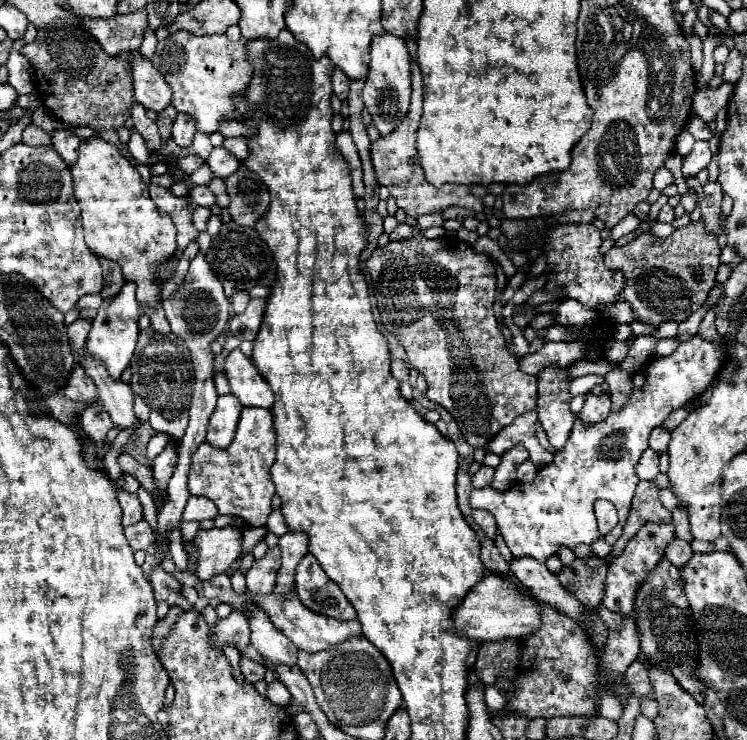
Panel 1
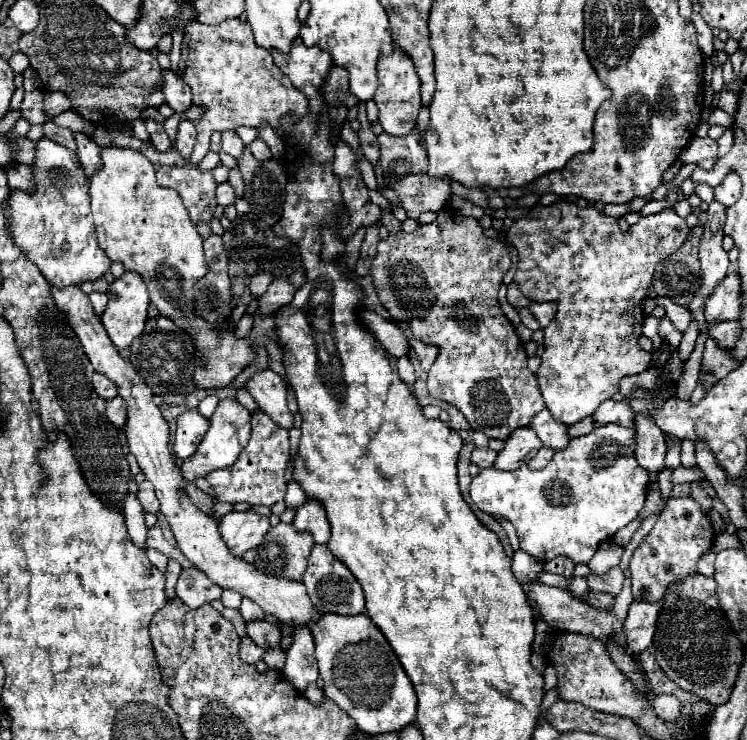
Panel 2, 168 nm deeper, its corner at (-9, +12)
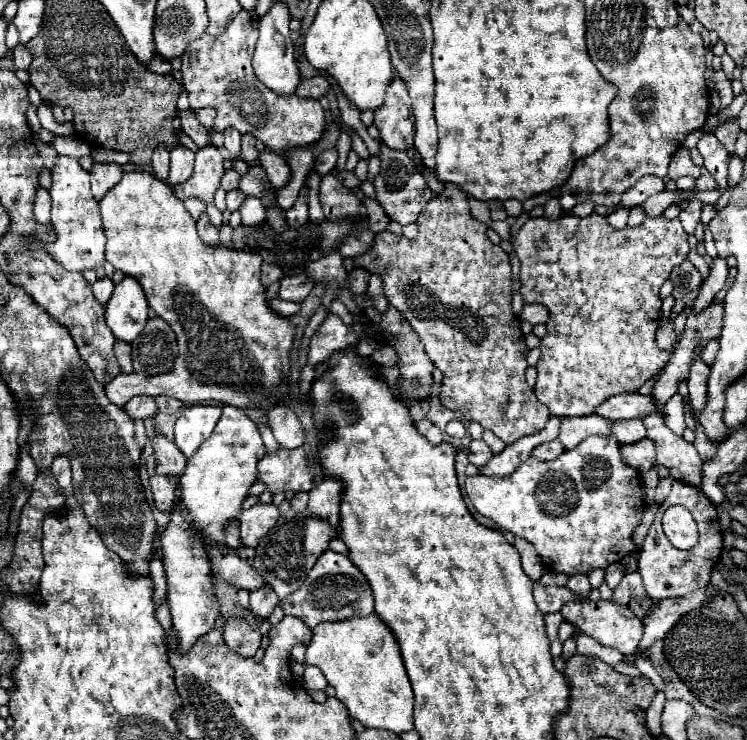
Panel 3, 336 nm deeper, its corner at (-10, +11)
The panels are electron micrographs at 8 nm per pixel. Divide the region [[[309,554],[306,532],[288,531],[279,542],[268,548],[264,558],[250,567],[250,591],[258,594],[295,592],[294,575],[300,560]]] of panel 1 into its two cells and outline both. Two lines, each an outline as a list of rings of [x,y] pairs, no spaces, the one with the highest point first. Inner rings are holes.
[[[288,531],[279,536],[281,567],[277,574],[276,594],[289,595],[295,592],[294,575],[300,560],[309,554],[309,538],[306,532]]]
[[[268,548],[264,558],[255,560],[250,567],[250,591],[258,594],[273,592],[277,584],[277,574],[281,567],[281,548]]]

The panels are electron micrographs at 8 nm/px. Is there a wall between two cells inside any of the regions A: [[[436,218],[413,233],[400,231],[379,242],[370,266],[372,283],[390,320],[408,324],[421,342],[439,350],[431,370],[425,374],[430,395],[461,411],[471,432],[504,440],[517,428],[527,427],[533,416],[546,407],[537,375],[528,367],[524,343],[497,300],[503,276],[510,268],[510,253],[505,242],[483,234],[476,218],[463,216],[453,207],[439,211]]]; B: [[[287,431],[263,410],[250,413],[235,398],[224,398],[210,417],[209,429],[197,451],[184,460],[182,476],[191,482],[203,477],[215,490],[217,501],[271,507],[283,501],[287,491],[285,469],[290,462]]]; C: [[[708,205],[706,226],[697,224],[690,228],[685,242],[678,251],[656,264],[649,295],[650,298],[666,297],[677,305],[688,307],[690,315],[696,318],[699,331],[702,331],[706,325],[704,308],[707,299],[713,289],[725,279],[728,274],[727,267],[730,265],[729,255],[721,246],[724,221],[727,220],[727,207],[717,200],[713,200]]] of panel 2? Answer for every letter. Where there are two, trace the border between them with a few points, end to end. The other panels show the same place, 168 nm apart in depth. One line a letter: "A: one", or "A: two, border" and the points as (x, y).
A: one
B: two, border (251, 413), (249, 421), (250, 435), (237, 458), (229, 466), (214, 469), (203, 477)
C: two, border (704, 227), (699, 237), (697, 248), (701, 282), (687, 304), (688, 306)

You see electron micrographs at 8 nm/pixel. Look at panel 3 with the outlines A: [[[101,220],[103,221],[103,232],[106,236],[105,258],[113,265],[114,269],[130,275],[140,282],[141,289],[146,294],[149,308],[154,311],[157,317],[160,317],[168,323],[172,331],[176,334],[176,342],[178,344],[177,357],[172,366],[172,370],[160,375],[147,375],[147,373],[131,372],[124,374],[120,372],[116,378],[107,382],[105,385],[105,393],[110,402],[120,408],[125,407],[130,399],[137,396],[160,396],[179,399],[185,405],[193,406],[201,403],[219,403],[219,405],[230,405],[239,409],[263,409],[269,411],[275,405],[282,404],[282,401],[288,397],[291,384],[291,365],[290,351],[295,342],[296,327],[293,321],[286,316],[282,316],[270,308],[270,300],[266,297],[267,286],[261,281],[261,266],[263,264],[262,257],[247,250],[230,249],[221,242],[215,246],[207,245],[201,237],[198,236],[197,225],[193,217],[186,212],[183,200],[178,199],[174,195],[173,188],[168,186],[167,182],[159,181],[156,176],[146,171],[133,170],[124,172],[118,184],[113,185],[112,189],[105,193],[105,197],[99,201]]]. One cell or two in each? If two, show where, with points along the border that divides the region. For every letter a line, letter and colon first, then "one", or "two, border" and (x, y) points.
A: one

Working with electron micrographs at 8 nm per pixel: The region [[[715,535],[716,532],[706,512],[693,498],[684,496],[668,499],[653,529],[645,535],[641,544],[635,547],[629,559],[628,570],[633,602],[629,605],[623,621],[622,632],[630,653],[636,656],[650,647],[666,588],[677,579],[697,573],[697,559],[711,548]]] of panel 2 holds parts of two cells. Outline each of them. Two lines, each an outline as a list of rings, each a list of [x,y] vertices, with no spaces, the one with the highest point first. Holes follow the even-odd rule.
[[[670,497],[665,509],[660,511],[653,529],[645,535],[641,544],[635,547],[629,559],[633,601],[661,602],[671,583],[697,573],[697,559],[711,548],[715,535],[706,512],[693,498]]]
[[[633,601],[623,621],[622,632],[626,648],[633,655],[648,649],[656,632],[661,602]]]

